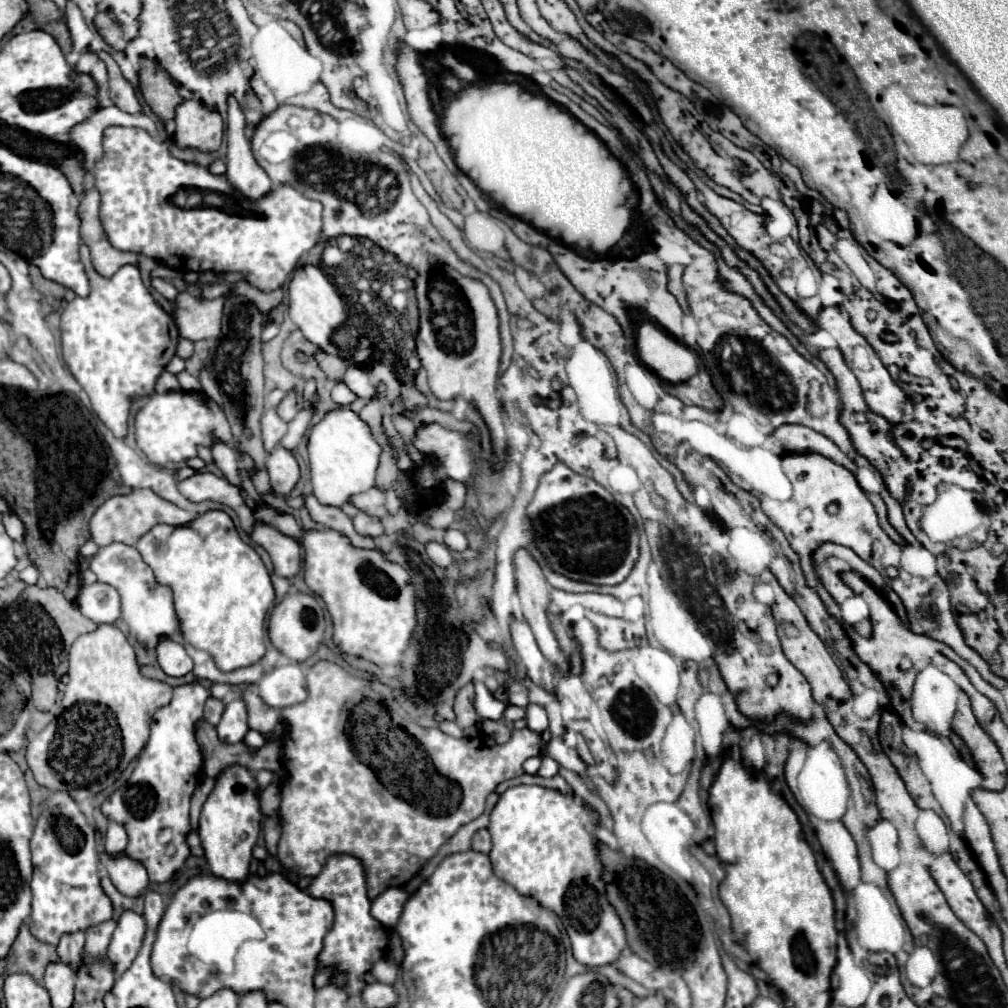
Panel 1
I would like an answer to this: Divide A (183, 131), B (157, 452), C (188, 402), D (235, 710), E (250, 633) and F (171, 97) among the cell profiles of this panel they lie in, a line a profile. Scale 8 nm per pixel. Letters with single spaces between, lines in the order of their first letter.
A
B C
D
E
F

